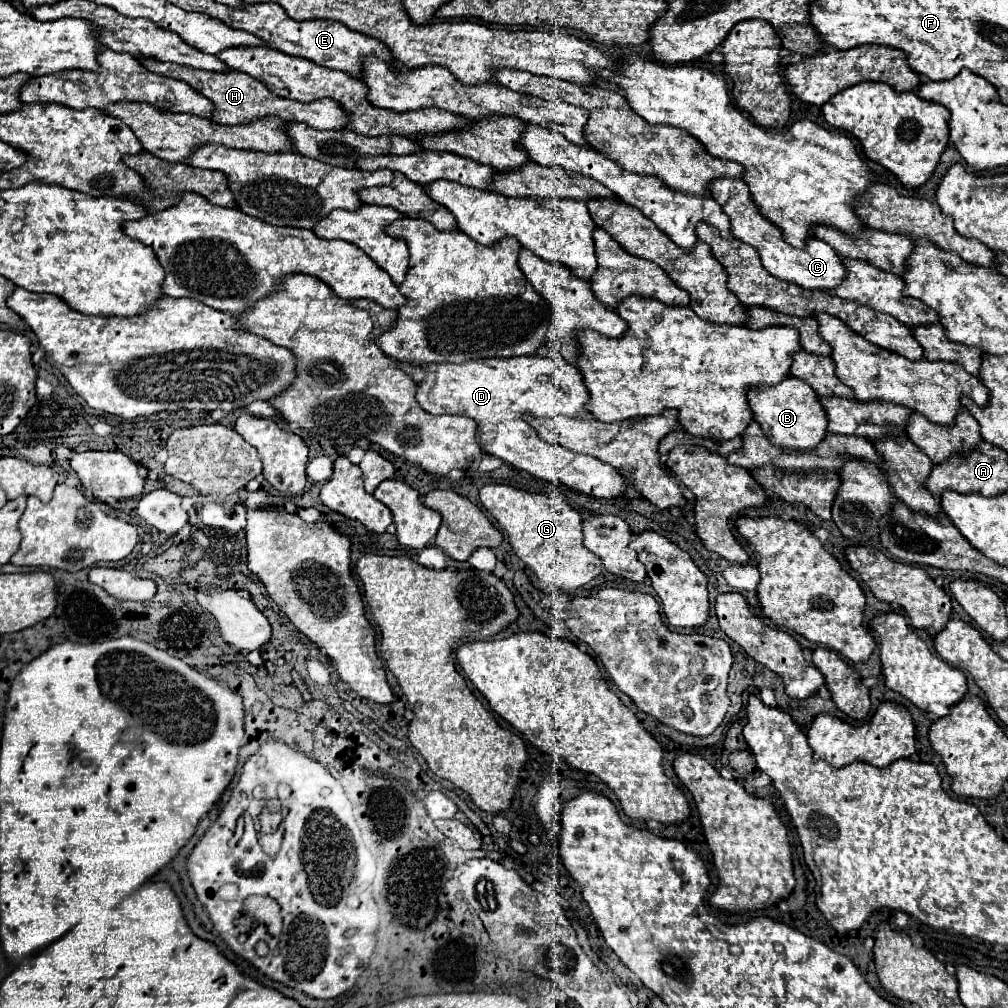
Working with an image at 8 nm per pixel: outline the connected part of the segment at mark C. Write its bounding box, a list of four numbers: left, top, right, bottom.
[708,178,844,290]

